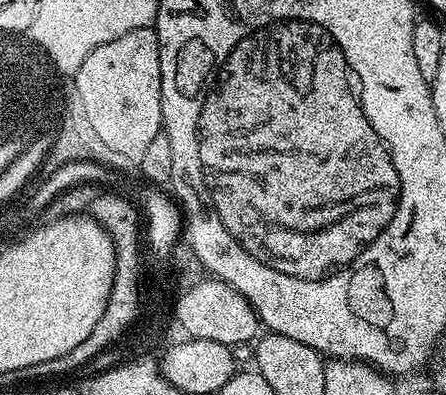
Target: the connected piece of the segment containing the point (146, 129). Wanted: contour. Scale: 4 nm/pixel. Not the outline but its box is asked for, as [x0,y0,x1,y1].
[72,26,163,161]

